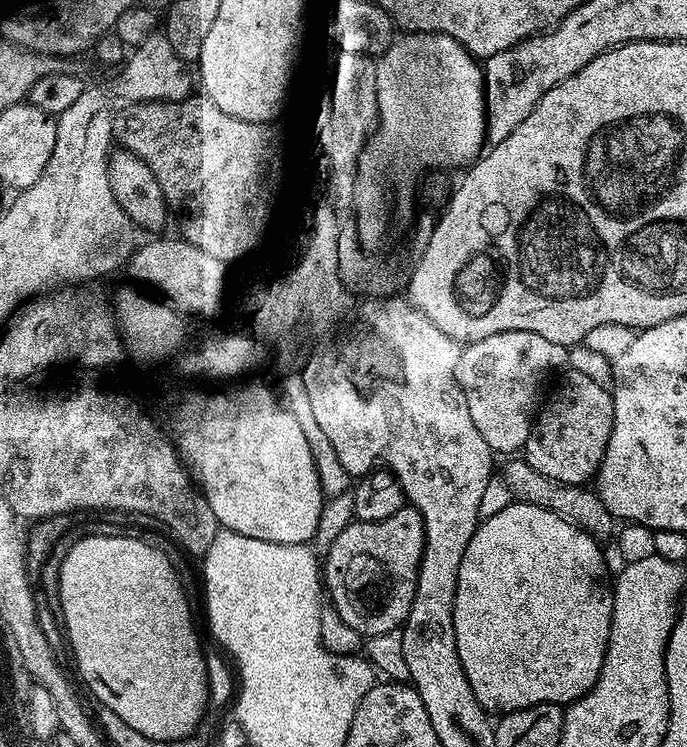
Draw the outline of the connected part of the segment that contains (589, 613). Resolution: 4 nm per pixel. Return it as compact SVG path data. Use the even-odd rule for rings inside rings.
M513 502L506 506L506 510L498 510L498 514L481 519L476 525L476 533L466 546L466 554L462 554L462 566L458 566L458 586L454 598L454 638L458 642L458 658L462 662L462 670L466 670L470 690L474 690L474 698L478 698L485 712L517 712L535 704L567 706L586 695L594 682L598 682L612 625L612 590L609 577L608 580L604 577L604 552L600 548L603 548L601 541L593 538L589 532L583 532L576 524L566 522L561 516L542 506Z

